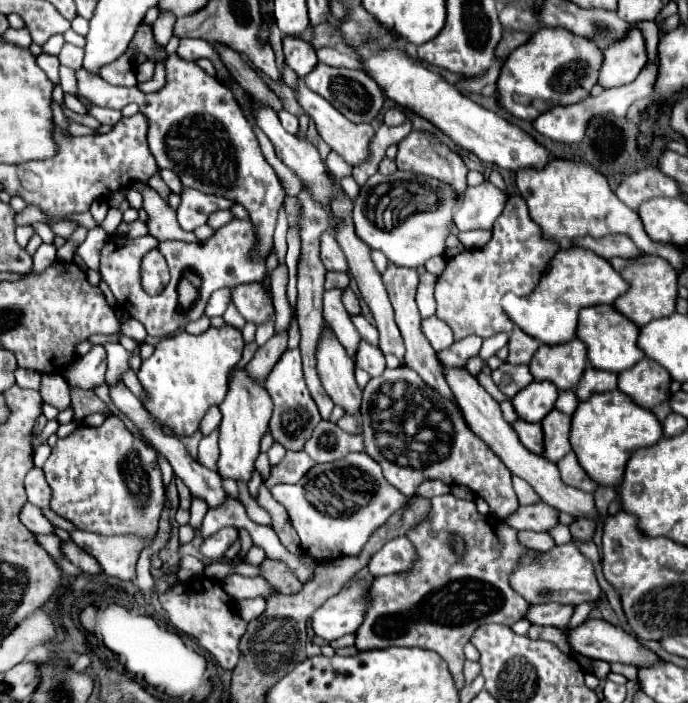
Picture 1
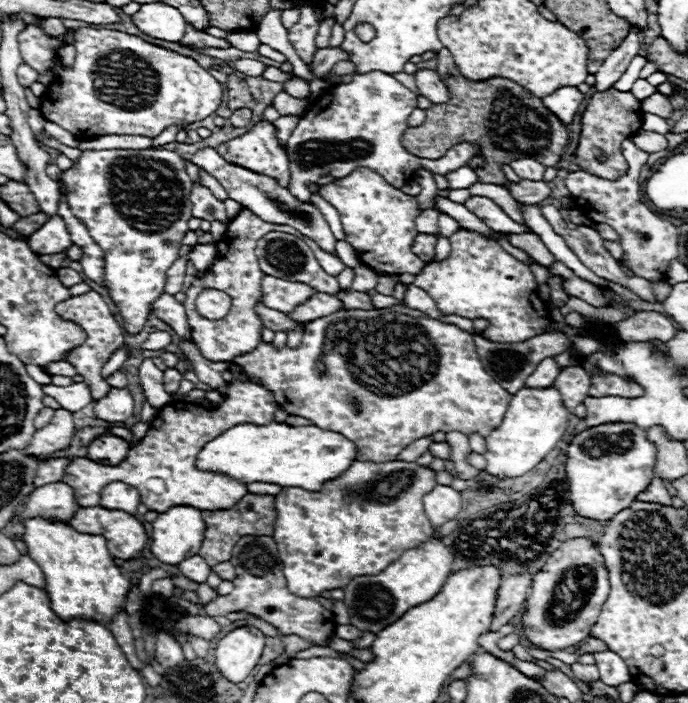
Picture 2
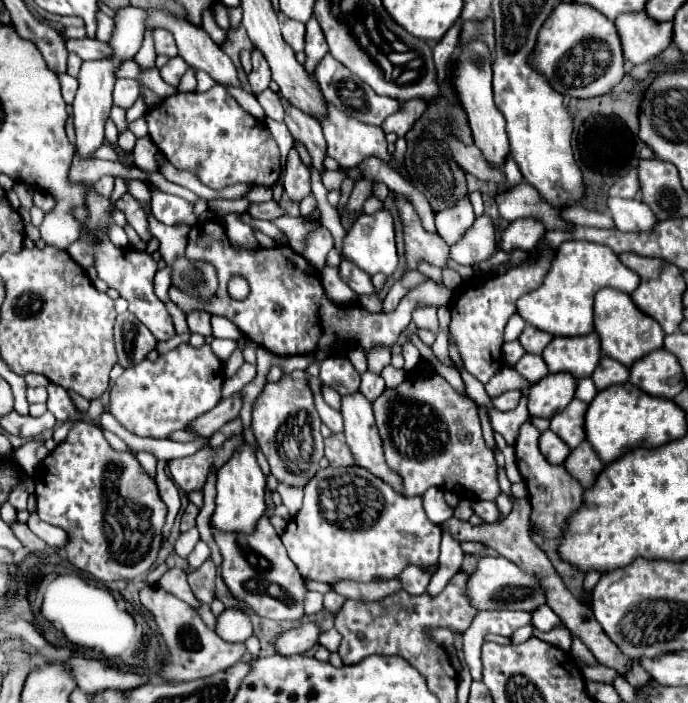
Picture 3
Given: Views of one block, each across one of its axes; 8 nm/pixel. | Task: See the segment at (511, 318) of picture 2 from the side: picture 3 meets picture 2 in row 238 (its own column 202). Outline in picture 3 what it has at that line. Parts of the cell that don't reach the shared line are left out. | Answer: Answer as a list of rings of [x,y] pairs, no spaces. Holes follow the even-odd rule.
[[[232,436],[228,438],[220,448],[202,448],[192,456],[180,458],[180,460],[172,460],[168,464],[170,476],[172,480],[186,492],[194,492],[194,490],[202,490],[206,484],[206,478],[210,474],[210,468],[218,470],[222,464],[226,464],[230,460],[230,454],[236,452],[236,448],[240,448],[244,444],[244,436]]]

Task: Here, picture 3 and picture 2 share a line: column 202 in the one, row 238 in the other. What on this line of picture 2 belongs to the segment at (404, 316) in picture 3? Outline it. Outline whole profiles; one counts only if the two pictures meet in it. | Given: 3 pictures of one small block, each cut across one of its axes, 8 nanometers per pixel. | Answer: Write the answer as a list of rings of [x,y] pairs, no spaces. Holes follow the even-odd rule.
[[[240,210],[240,214],[228,224],[228,230],[226,230],[224,238],[218,242],[216,258],[210,264],[210,272],[206,276],[202,276],[202,278],[194,278],[192,280],[192,286],[186,290],[184,308],[186,308],[186,316],[188,316],[188,322],[190,322],[190,328],[192,328],[192,342],[200,348],[200,352],[204,352],[204,356],[208,356],[208,360],[232,362],[236,356],[242,356],[242,354],[252,352],[262,342],[264,324],[262,324],[260,316],[256,314],[256,304],[262,304],[262,278],[264,278],[264,272],[258,266],[258,258],[254,254],[254,248],[256,248],[256,242],[262,236],[266,236],[268,232],[272,232],[272,228],[284,228],[286,234],[294,234],[294,236],[300,236],[302,240],[306,240],[306,244],[312,248],[316,260],[324,268],[324,272],[336,276],[336,274],[340,274],[346,268],[340,262],[340,258],[324,252],[314,240],[310,240],[308,236],[300,234],[296,228],[284,226],[284,224],[270,224],[270,222],[260,220],[258,216],[254,216],[248,210]],[[204,288],[222,290],[222,292],[226,292],[232,298],[232,308],[230,308],[228,316],[224,316],[220,320],[206,320],[206,318],[202,318],[196,312],[194,300],[196,300],[196,296]]]

